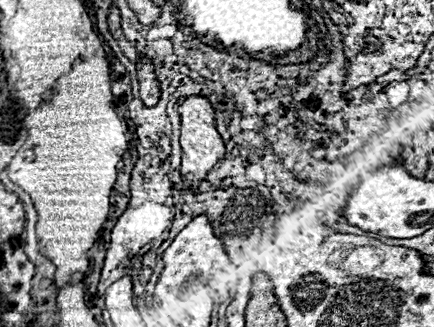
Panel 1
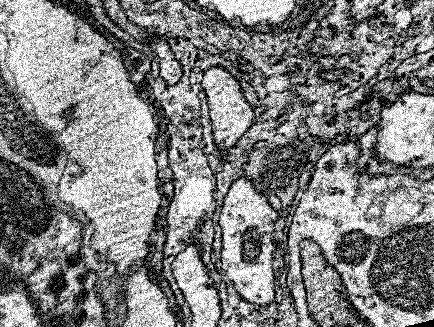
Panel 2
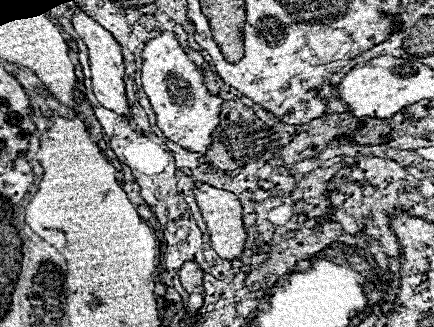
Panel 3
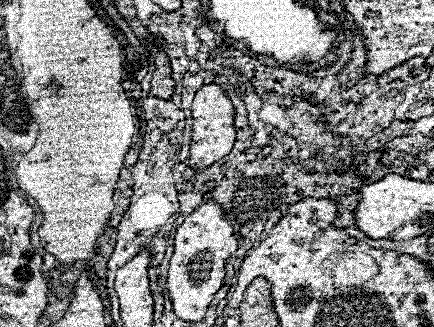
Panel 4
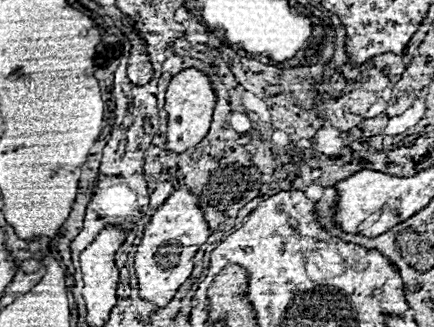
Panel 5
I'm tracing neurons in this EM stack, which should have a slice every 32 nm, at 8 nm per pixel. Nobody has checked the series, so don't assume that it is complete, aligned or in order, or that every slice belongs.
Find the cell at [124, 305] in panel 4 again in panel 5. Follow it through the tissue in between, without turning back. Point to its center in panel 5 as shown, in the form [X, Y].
[100, 273]

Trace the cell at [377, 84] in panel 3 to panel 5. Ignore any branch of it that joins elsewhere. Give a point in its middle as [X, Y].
[395, 197]

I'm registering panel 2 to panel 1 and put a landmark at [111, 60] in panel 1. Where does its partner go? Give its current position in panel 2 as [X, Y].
[123, 51]

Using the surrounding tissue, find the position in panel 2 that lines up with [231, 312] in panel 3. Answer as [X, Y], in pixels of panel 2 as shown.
[183, 19]

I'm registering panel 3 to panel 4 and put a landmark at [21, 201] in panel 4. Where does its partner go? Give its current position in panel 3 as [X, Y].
[23, 190]

